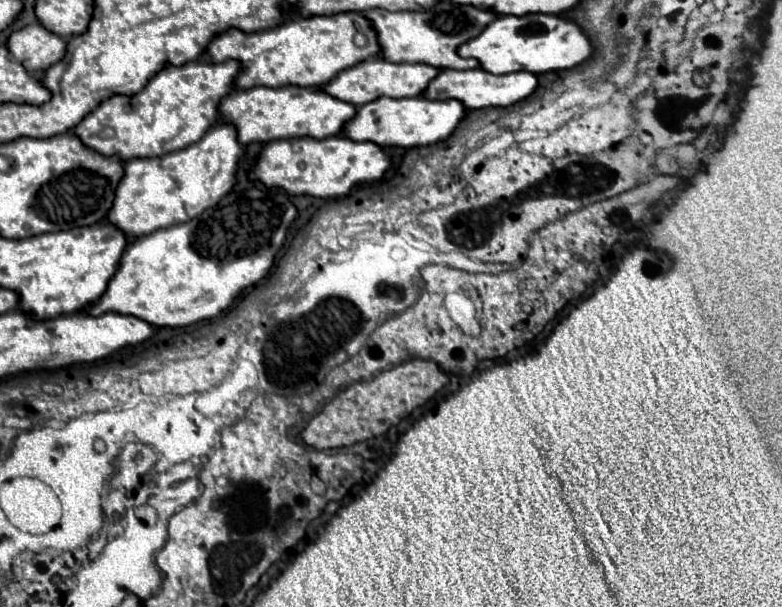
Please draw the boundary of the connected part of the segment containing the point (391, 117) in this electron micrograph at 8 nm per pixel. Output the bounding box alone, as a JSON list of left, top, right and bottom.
[343,98,465,146]

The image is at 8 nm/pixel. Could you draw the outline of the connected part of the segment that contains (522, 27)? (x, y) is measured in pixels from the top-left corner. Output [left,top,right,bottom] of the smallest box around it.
[457,14,591,74]

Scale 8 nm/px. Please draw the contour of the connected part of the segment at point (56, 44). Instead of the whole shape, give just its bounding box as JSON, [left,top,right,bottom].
[7,24,65,74]

